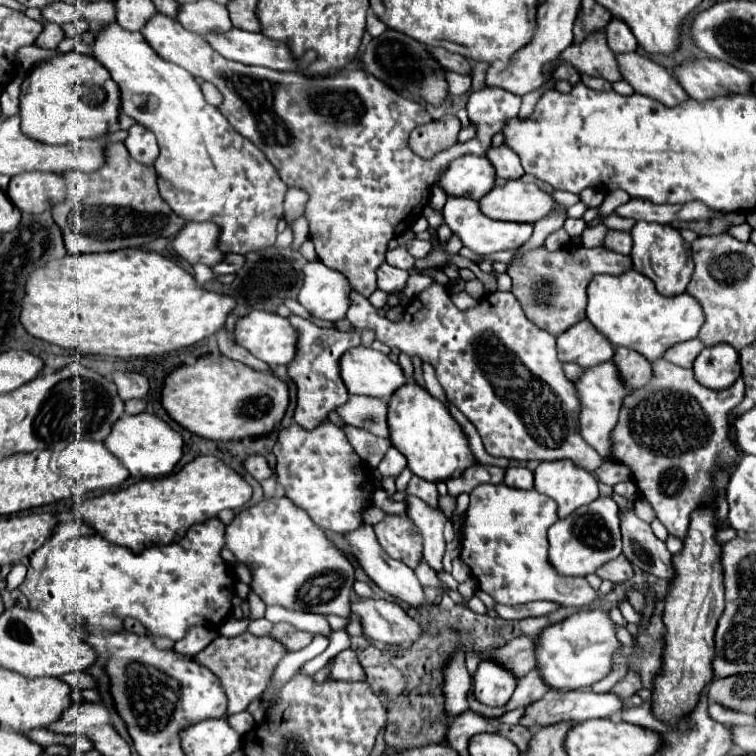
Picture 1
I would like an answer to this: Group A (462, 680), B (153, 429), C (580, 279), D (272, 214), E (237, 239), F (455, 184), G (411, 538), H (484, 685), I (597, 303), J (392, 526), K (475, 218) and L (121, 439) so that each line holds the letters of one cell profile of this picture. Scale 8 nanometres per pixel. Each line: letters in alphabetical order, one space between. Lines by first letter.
A
B L
C
D E
F
G J
H
I
K

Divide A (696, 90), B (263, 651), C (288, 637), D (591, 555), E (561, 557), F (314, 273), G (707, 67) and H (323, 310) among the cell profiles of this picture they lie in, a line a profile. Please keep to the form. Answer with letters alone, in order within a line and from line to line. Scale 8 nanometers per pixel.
A G
B
C
D E
F H

